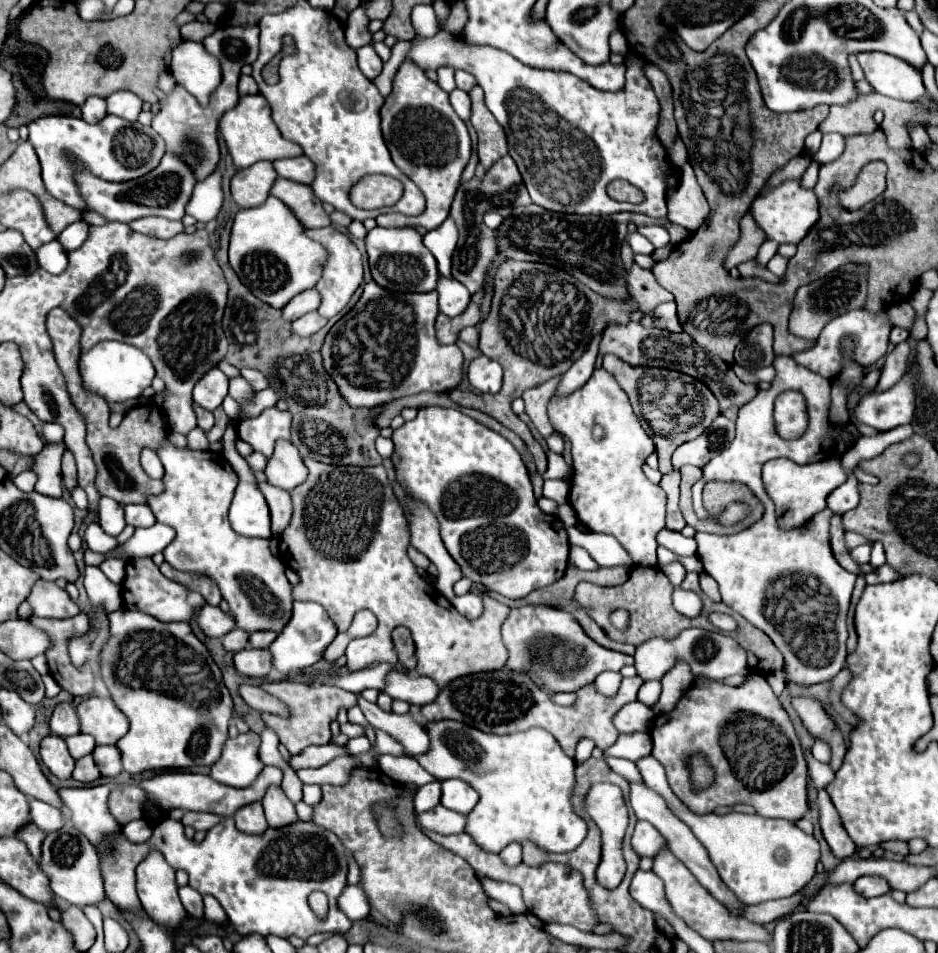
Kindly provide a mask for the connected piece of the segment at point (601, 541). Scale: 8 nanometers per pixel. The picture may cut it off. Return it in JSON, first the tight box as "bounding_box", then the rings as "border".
{"bounding_box":[568,526,634,568],"border":[[[576,526],[568,528],[570,545],[582,546],[588,554],[598,560],[600,566],[626,566],[632,568],[634,562],[630,554],[622,548],[622,544],[608,534],[594,534],[594,532],[580,532]]]}

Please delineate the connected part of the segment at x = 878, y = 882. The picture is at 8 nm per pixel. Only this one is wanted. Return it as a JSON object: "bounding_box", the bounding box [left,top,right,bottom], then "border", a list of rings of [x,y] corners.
{"bounding_box":[854,876,890,896],"border":[[[862,876],[854,882],[854,888],[862,896],[882,896],[890,892],[890,886],[882,876]]]}

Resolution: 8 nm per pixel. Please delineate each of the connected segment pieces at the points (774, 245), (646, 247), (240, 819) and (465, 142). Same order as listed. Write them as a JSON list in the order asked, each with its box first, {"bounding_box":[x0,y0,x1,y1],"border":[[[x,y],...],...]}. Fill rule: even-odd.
[{"bounding_box":[756,240,778,266],"border":[[[766,240],[766,242],[760,246],[760,252],[758,252],[758,256],[756,256],[758,264],[766,266],[768,260],[770,260],[776,252],[778,252],[778,242],[776,242],[776,240]]]},{"bounding_box":[628,232,656,254],"border":[[[632,232],[630,236],[628,236],[628,242],[630,242],[630,246],[632,246],[632,250],[636,252],[636,254],[652,254],[656,248],[652,246],[652,242],[650,240],[646,240],[642,234],[638,234],[638,232]]]},{"bounding_box":[234,802,268,834],"border":[[[250,802],[238,808],[234,814],[234,822],[238,830],[248,834],[262,834],[268,828],[268,822],[264,818],[264,808],[260,802]]]},{"bounding_box":[376,58,472,230],"border":[[[408,58],[400,64],[394,76],[392,94],[386,98],[380,116],[384,140],[392,154],[392,160],[412,182],[420,186],[426,196],[426,210],[420,216],[380,214],[376,222],[378,226],[386,228],[422,226],[426,230],[434,230],[446,220],[462,170],[470,160],[472,144],[468,128],[450,106],[448,94],[436,82],[432,82],[416,62]]]}]

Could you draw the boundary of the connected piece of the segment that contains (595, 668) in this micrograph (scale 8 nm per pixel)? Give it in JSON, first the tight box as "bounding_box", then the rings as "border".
{"bounding_box":[502,604,634,692],"border":[[[544,604],[512,608],[502,624],[502,638],[510,652],[506,668],[530,674],[532,682],[546,692],[576,692],[578,688],[594,682],[604,670],[618,672],[620,668],[634,664],[632,656],[608,650],[588,638],[570,612]]]}

